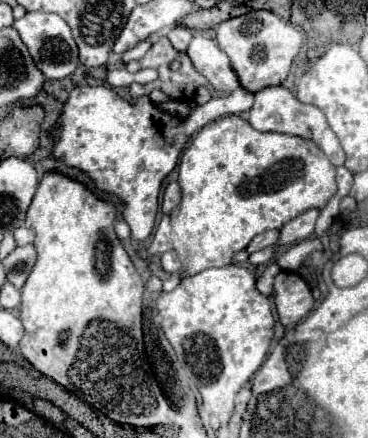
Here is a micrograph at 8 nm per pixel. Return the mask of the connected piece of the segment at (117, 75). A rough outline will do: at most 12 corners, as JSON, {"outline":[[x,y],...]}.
{"outline":[[125,68],[107,72],[107,84],[125,88],[135,76]]}

